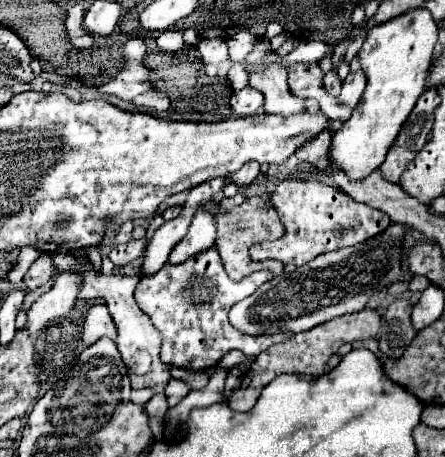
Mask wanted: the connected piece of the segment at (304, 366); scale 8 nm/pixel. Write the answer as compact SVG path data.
M364 308L360 312L354 312L354 314L344 314L344 316L338 316L334 320L328 320L326 324L318 324L306 332L300 332L300 334L294 334L290 336L288 340L280 342L280 344L274 344L270 346L268 350L264 350L262 354L256 356L254 364L250 366L248 374L242 378L242 386L236 394L232 394L228 398L228 406L234 410L234 412L246 412L250 410L262 388L272 382L278 374L290 374L290 372L298 372L298 374L310 374L310 376L318 376L326 370L326 362L332 354L338 352L338 348L346 342L354 342L354 340L360 340L360 338L376 338L378 330L380 330L380 324L382 324L382 316L372 310L372 308Z

